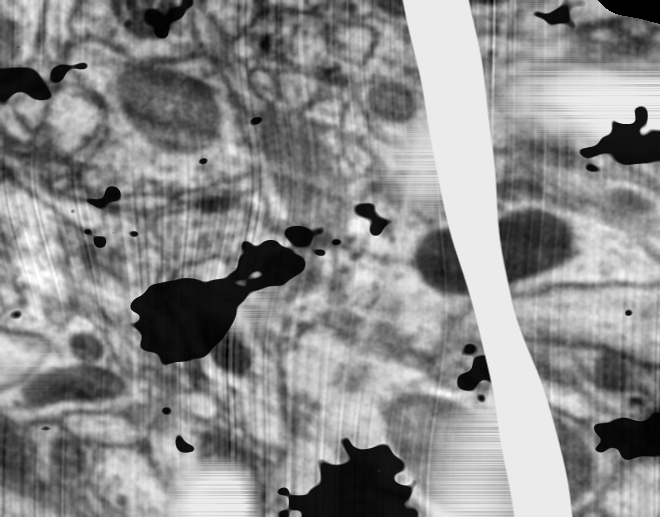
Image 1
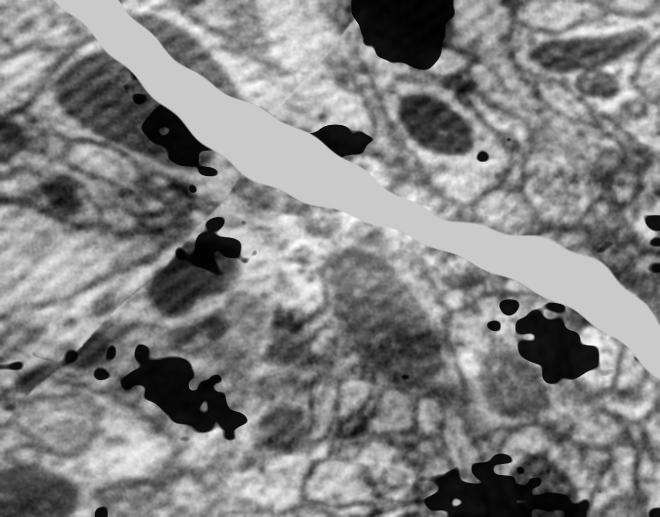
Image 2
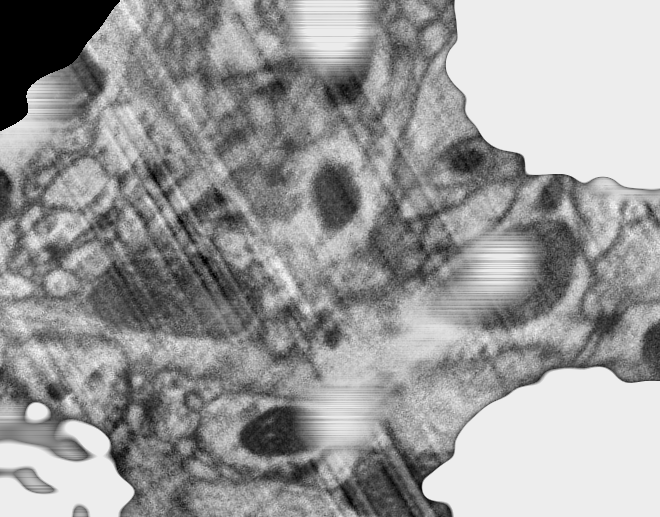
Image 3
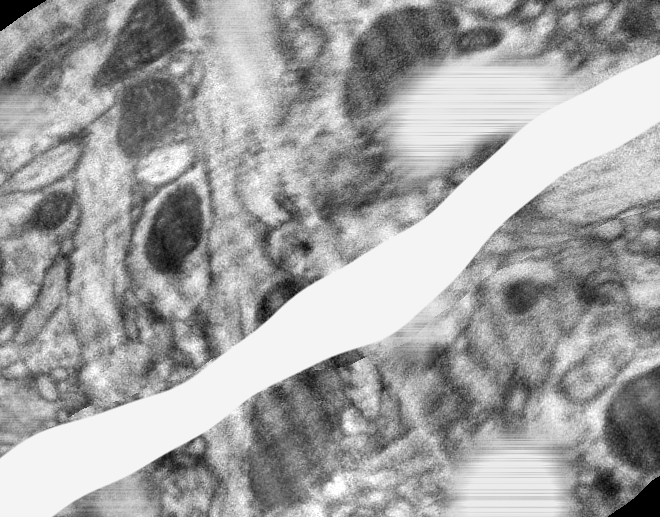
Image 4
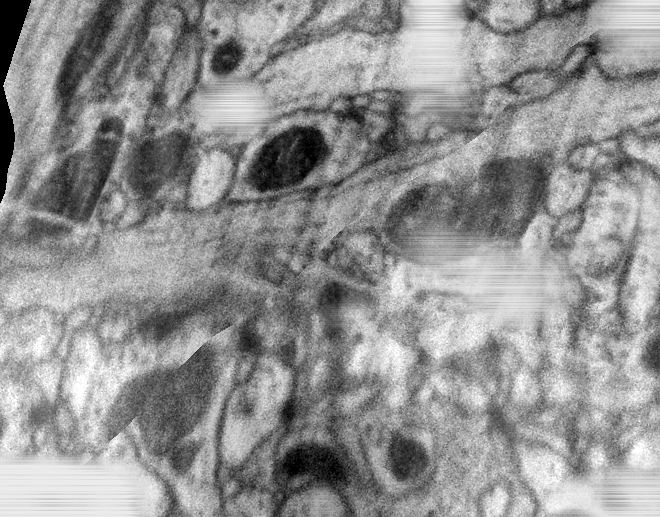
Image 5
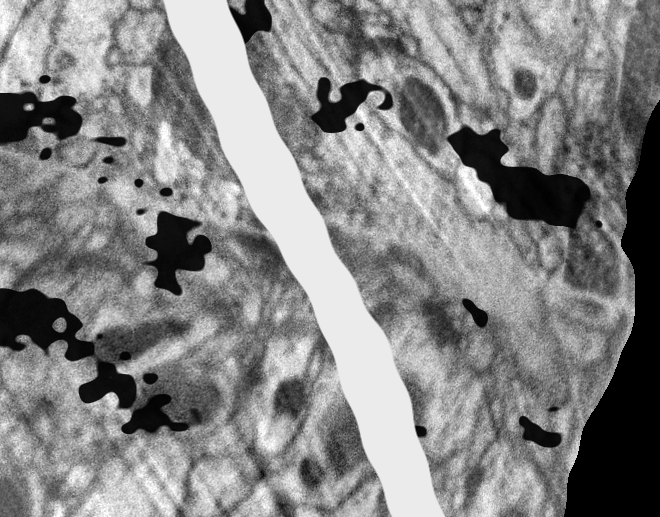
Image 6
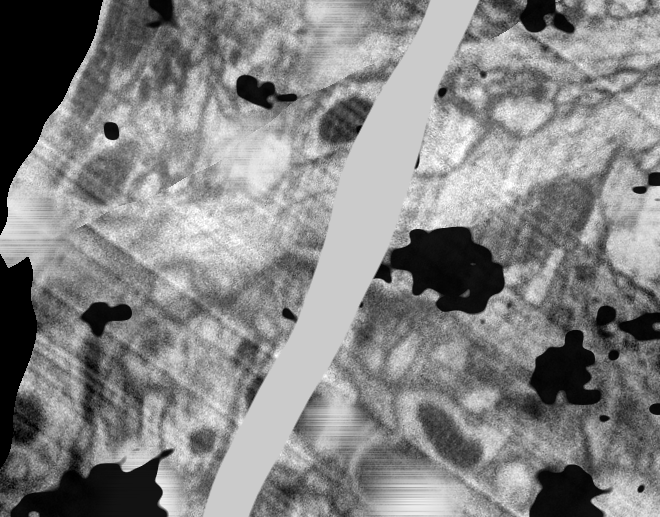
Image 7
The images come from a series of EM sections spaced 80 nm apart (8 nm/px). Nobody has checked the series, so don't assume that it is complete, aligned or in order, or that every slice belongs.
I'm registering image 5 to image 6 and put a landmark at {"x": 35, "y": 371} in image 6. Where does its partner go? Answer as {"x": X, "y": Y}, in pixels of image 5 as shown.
{"x": 451, "y": 508}

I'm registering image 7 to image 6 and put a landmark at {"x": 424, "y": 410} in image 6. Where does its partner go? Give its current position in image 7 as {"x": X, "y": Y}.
{"x": 176, "y": 368}

